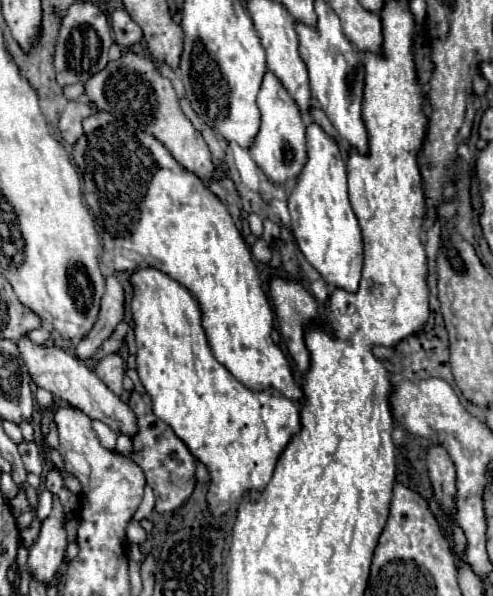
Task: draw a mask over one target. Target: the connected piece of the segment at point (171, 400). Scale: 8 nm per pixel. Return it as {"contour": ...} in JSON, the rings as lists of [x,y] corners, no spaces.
{"contour":[[[138,268],[130,276],[130,284],[130,312],[138,348],[138,376],[152,400],[154,414],[164,420],[174,430],[174,434],[190,448],[190,452],[210,470],[212,482],[208,488],[208,506],[216,516],[222,516],[236,502],[240,502],[246,492],[256,498],[272,478],[280,452],[288,444],[290,436],[300,430],[300,410],[274,388],[252,390],[244,386],[214,358],[206,340],[206,332],[202,328],[200,304],[186,286],[156,268]]]}

